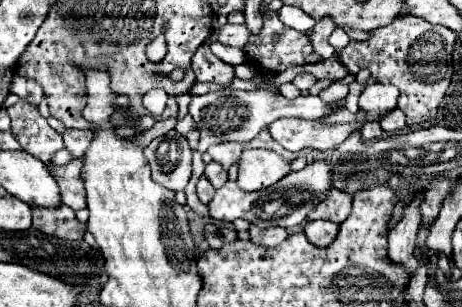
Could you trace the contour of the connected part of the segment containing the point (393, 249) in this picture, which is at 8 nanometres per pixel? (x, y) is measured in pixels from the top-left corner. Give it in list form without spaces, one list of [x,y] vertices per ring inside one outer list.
[[[417,190],[411,202],[405,206],[403,218],[393,226],[393,230],[389,230],[389,248],[387,248],[389,260],[403,264],[407,272],[415,272],[419,266],[413,256],[413,250],[421,224],[421,216],[419,216],[421,202],[423,202],[423,190]]]

